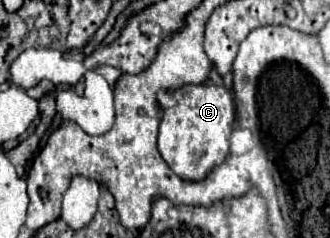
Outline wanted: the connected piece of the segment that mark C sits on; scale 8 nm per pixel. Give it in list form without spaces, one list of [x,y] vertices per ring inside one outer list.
[[[211,82],[183,86],[173,92],[175,106],[163,112],[159,126],[159,152],[167,166],[187,182],[201,182],[229,154],[229,138],[235,122],[235,104],[227,88]]]

